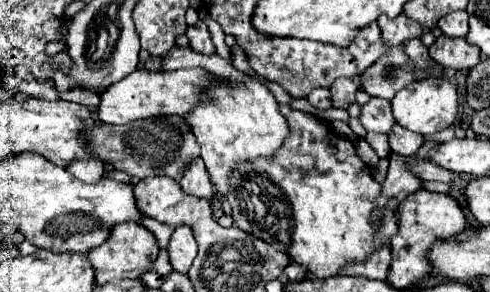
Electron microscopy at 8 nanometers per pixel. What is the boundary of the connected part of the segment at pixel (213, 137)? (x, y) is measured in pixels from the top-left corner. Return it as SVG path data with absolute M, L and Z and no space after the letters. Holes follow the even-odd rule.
M175 47L171 53L163 55L163 69L173 71L179 67L203 67L221 81L221 85L213 85L207 95L203 95L199 107L185 115L185 121L191 123L191 129L201 145L201 159L205 161L207 173L221 193L222 199L215 197L213 201L213 209L219 209L229 193L229 175L233 175L235 167L257 157L273 157L289 137L289 123L281 115L275 95L261 81L253 77L249 79L245 73L237 71L231 61L225 61L219 55L207 57L197 55L191 49ZM205 97L209 97L207 103Z

